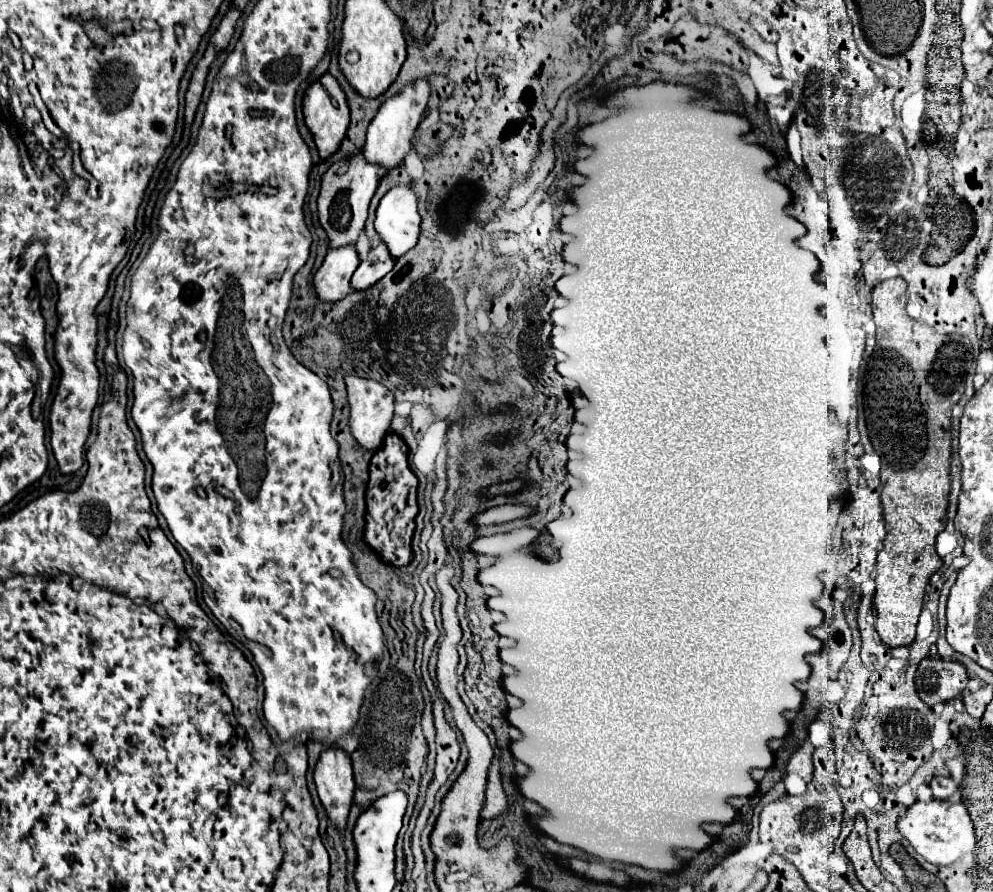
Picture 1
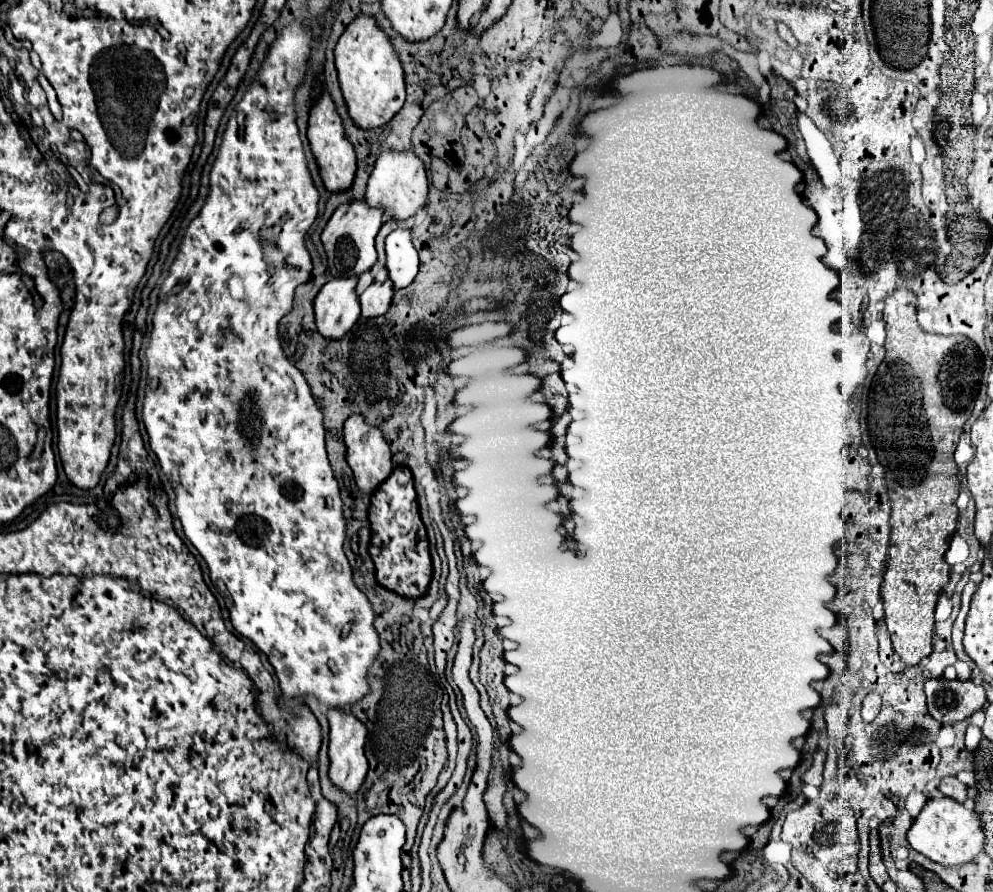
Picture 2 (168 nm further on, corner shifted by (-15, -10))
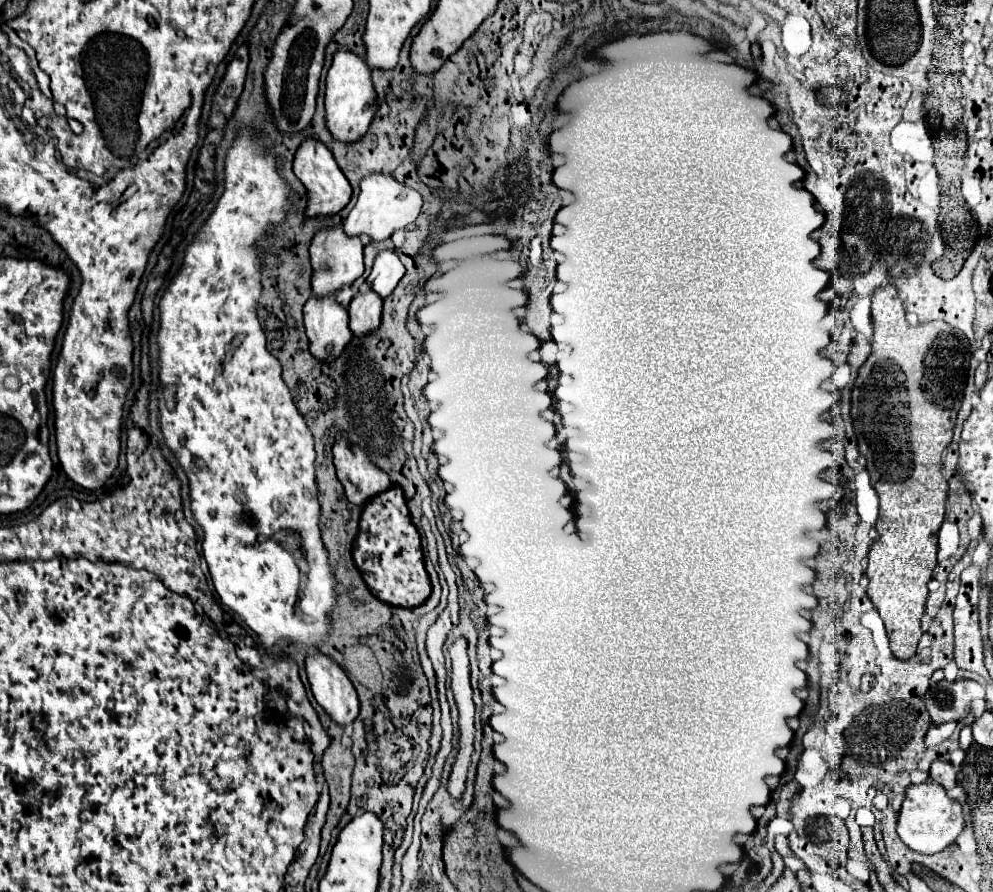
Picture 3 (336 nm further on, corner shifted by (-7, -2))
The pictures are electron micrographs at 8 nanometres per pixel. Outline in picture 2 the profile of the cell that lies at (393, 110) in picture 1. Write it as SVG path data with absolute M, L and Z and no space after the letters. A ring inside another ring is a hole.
M383 149L375 169L367 183L367 203L379 205L391 213L395 219L407 219L415 215L419 207L427 203L427 175L425 175L425 163L415 155L413 149L397 151L397 149Z

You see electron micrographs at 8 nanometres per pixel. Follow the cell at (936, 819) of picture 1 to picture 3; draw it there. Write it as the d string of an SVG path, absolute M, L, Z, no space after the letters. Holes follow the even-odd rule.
M919 783L907 789L897 821L897 833L907 847L911 847L917 853L939 853L947 845L955 843L963 827L965 827L965 819L963 819L961 803L951 799L941 785Z

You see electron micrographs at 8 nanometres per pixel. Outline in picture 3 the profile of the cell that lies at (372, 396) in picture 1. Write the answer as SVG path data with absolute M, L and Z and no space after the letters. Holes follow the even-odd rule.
M337 441L333 447L333 465L337 471L337 479L345 489L345 497L349 503L363 507L373 497L381 495L391 487L389 477L367 461L363 449L353 447L349 441Z

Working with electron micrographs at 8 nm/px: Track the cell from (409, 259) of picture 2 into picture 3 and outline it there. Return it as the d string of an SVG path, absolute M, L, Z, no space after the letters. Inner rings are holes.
M381 251L379 257L375 259L371 275L367 277L367 283L381 299L385 299L393 293L393 289L397 287L397 283L403 277L403 273L405 273L405 269L403 269L399 257L395 255L395 251Z

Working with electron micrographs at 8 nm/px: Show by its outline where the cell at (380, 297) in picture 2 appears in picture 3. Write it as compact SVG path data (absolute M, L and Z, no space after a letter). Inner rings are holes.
M375 293L357 295L349 305L349 327L355 337L367 337L369 333L377 331L381 325L381 307L383 299L375 297Z

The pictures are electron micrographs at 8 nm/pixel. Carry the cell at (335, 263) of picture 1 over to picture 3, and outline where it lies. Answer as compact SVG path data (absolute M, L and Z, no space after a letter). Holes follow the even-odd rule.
M325 297L319 301L309 299L303 313L309 351L321 361L335 361L353 339L347 311L335 301L335 297Z

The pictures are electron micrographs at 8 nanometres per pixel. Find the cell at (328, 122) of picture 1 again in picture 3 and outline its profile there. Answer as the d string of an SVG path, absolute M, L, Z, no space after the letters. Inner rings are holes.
M315 139L303 141L303 145L297 149L295 161L293 161L293 173L307 189L305 217L331 217L331 215L339 213L351 199L349 181L343 177L339 165L331 157L331 151Z

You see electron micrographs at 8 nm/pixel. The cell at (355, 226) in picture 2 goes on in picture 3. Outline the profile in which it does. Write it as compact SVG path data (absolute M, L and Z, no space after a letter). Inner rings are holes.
M341 227L323 229L315 235L311 243L311 297L323 299L327 295L339 293L345 285L351 285L357 277L363 275L363 243L359 237L345 237Z

